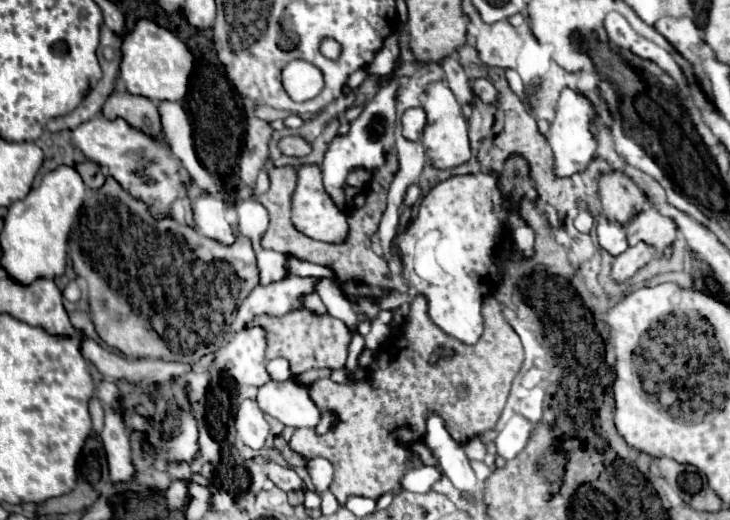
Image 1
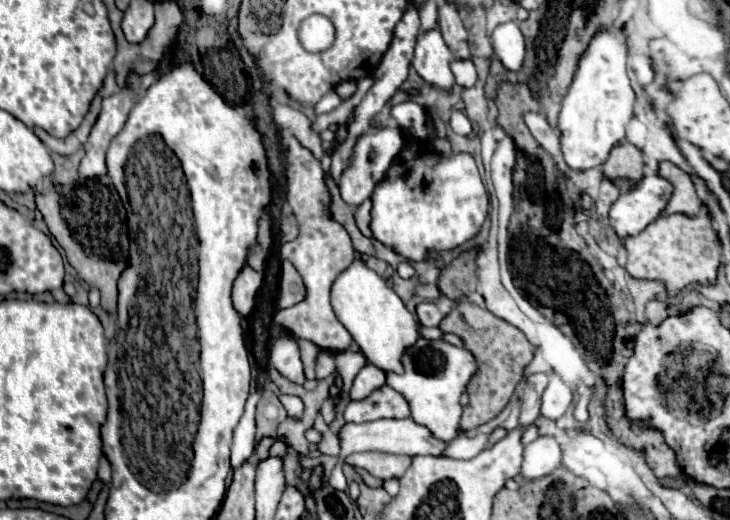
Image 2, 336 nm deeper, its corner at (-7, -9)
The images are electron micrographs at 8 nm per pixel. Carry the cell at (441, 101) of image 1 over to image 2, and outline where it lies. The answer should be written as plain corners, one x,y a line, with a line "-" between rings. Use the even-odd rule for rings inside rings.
439,28
419,34
413,68
427,84
443,92
451,92
451,88
455,86
455,78
449,68
451,60
453,60
453,54
445,46

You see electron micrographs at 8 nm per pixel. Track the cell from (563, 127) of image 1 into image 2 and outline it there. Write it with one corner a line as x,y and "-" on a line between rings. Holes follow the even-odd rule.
601,30
591,40
575,80
563,98
563,108
559,114
559,132
561,132
561,152
569,168
589,170
605,164
609,158
609,148
621,144
626,136
626,126
633,119
633,102
635,94
625,72
625,44
621,32

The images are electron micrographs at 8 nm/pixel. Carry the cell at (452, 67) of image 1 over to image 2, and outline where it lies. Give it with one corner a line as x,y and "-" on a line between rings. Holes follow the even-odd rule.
439,2
439,28
441,28
443,40
449,46
449,50
453,52
453,56
457,60
469,58
467,32
463,28
463,22
461,22
457,6
447,4
447,2

